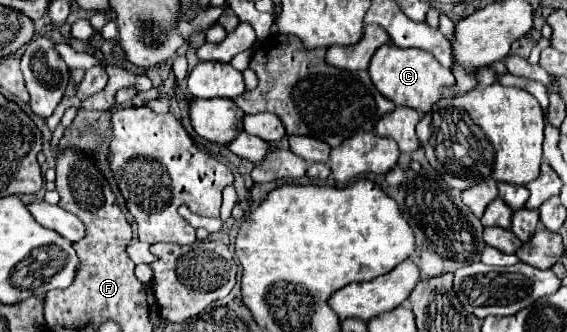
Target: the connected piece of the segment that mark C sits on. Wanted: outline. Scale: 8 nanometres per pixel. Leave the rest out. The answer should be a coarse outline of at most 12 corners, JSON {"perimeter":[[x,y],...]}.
{"perimeter":[[384,44],[374,86],[396,106],[428,112],[452,70],[418,48]]}

